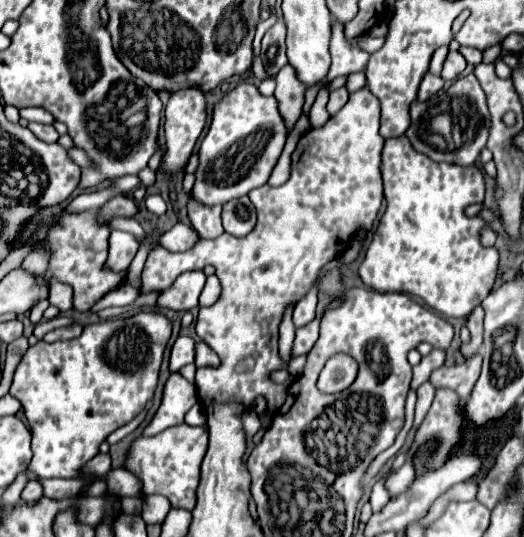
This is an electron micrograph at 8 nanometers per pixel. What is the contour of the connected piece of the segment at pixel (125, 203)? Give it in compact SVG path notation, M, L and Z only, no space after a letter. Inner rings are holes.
M121 194L108 202L106 206L102 206L100 210L100 220L104 224L108 224L108 220L112 216L134 216L138 212L138 206L133 198L126 194Z

